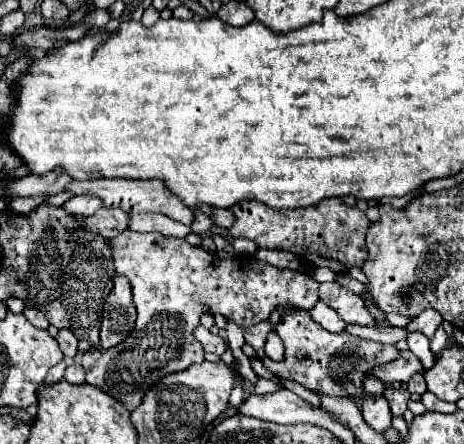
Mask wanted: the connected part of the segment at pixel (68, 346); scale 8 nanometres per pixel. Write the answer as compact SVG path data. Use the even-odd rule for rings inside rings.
M61 328L61 330L59 330L57 342L59 342L61 352L63 352L67 358L75 358L75 354L77 354L77 338L75 338L75 334L73 334L69 328Z

